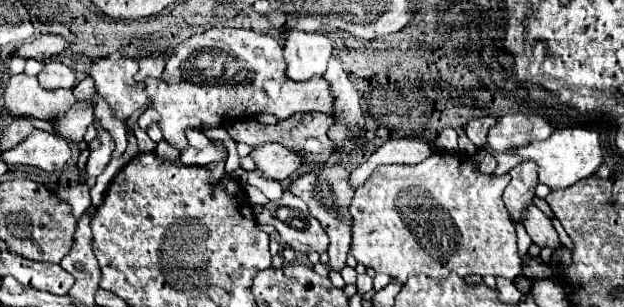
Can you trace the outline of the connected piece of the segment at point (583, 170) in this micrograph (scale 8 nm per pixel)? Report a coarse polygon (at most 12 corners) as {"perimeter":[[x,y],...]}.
{"perimeter":[[556,130],[508,154],[484,149],[506,174],[528,160],[538,182],[568,188],[602,162],[598,132]]}

